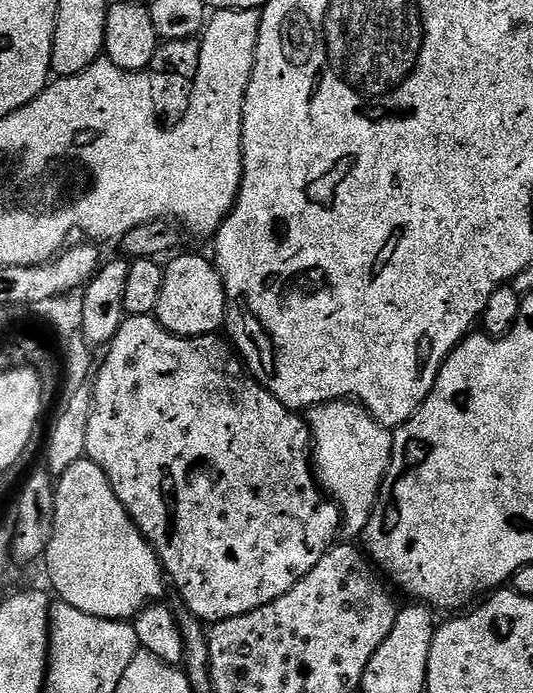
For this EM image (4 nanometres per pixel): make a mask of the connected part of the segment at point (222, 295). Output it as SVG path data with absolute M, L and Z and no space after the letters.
M173 255L163 265L162 294L158 294L155 317L173 336L210 336L225 327L228 295L215 263L204 256Z

